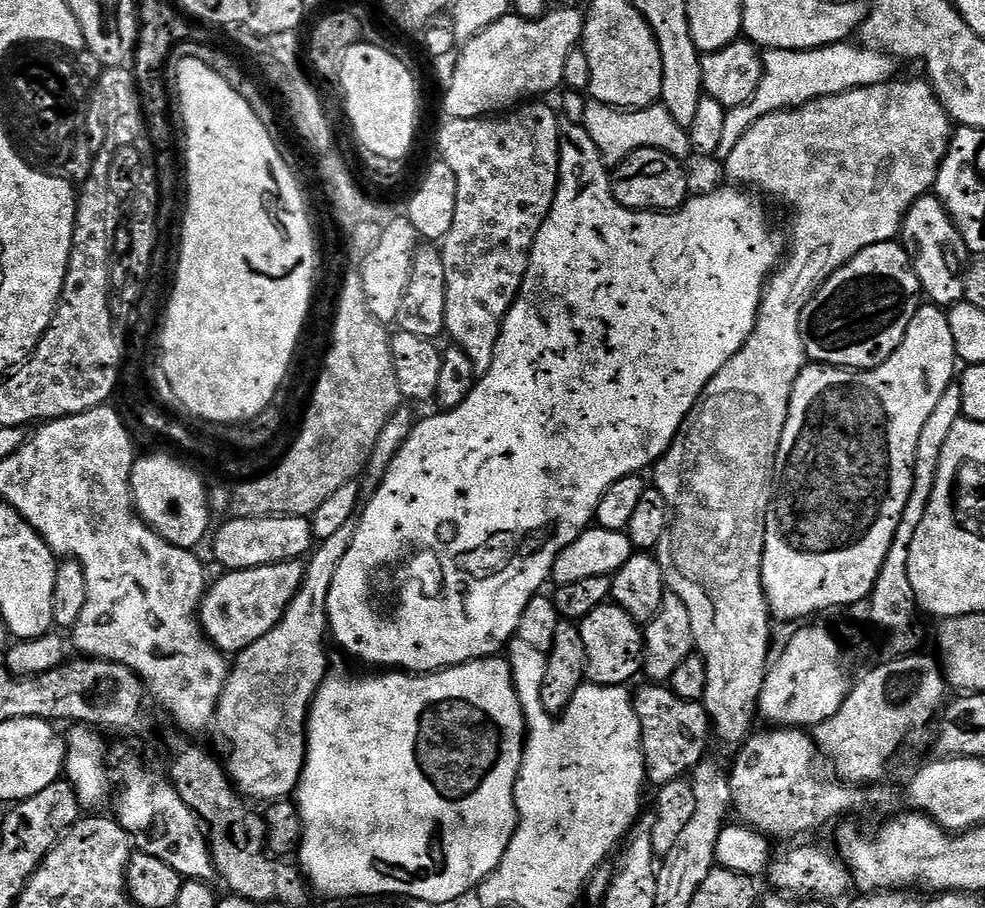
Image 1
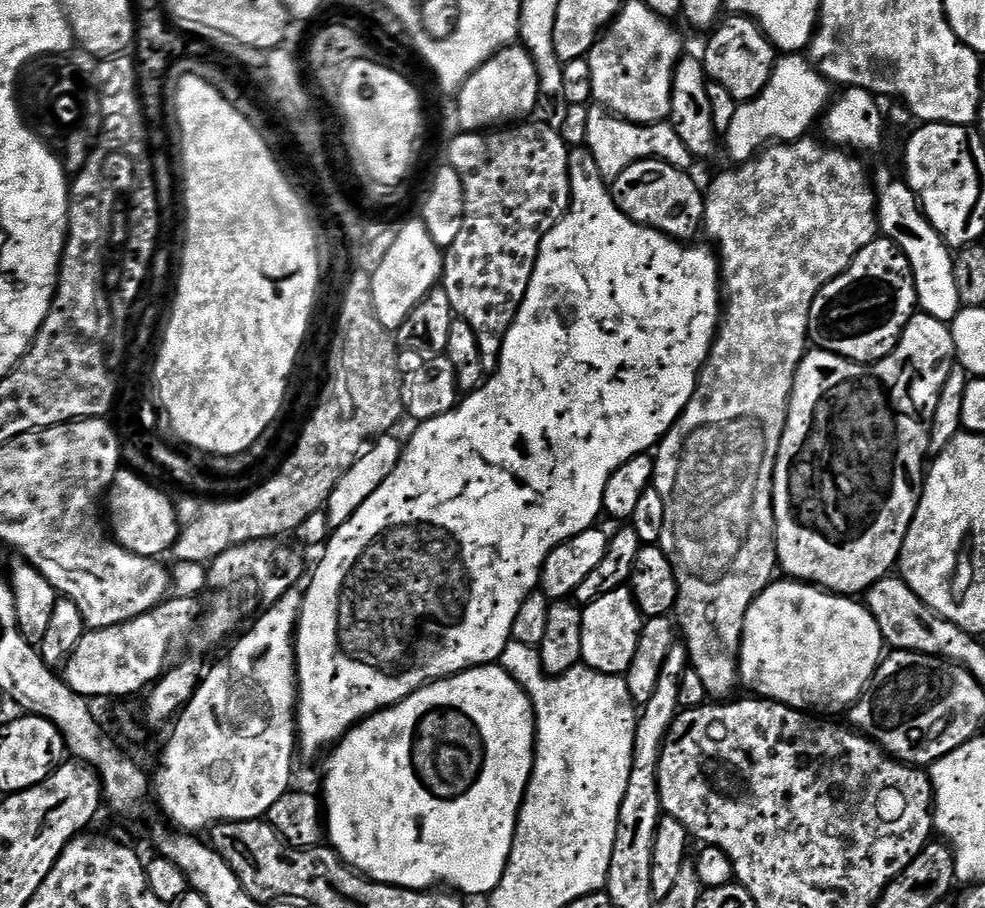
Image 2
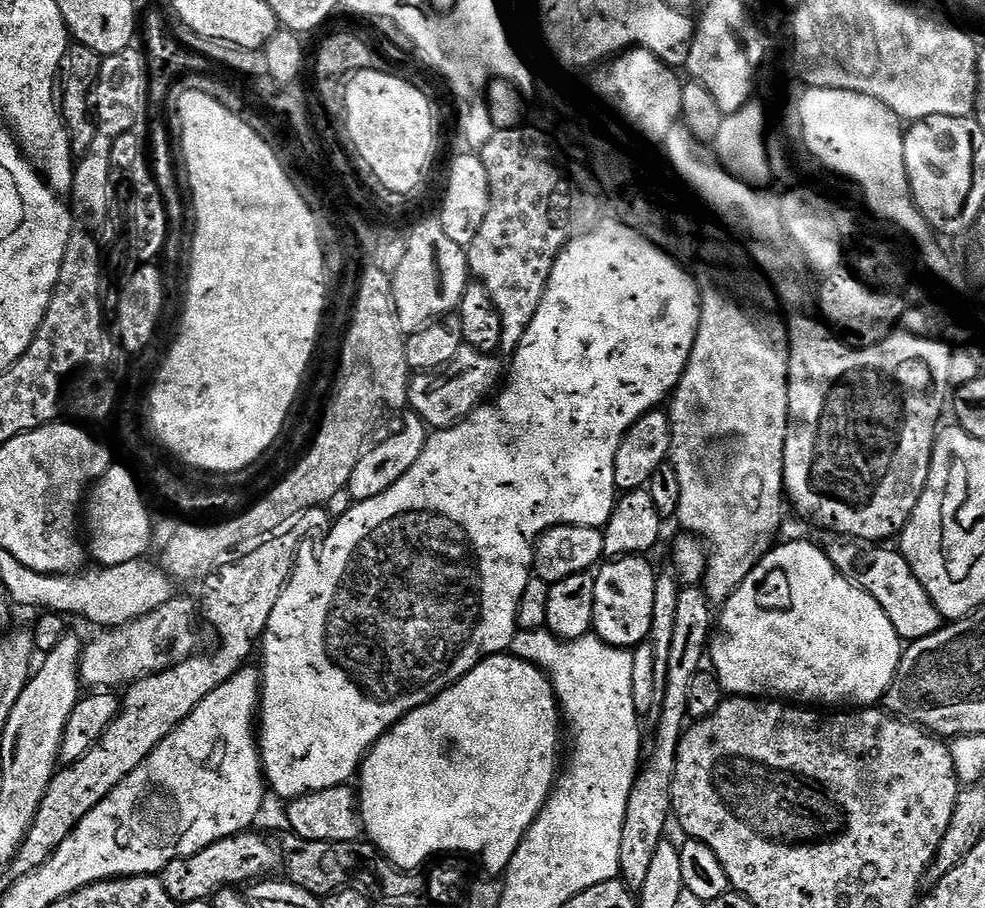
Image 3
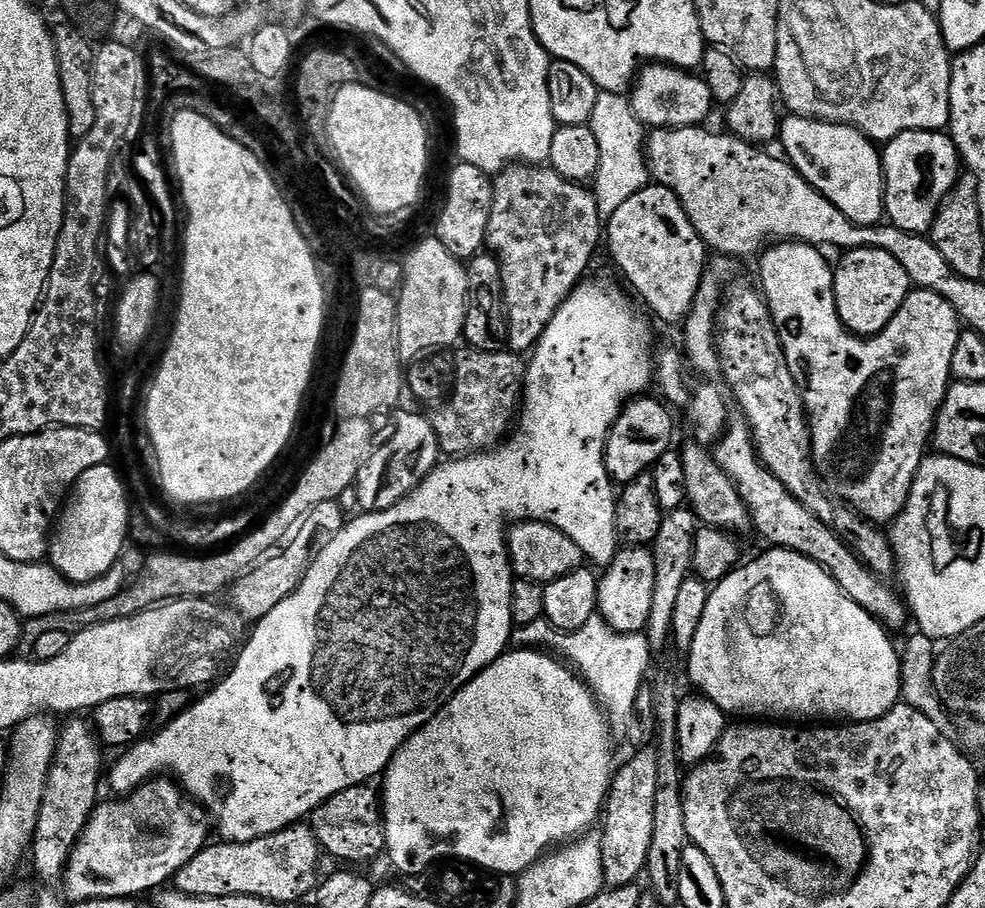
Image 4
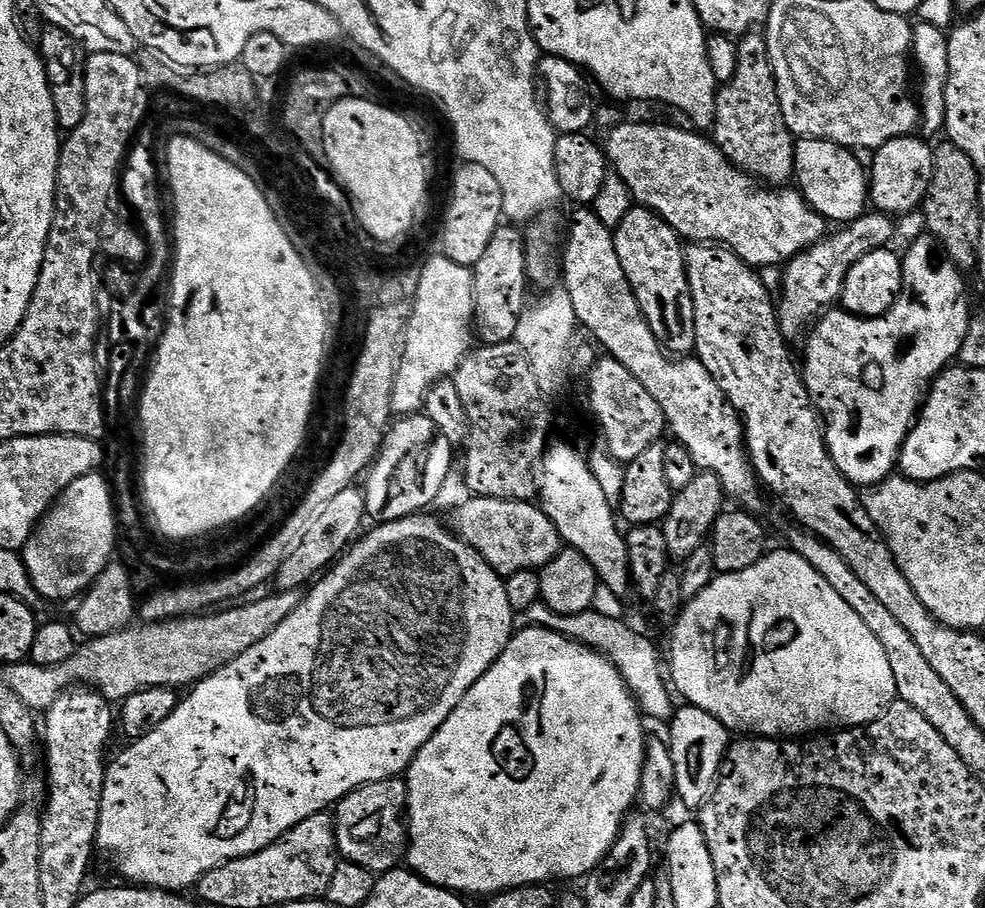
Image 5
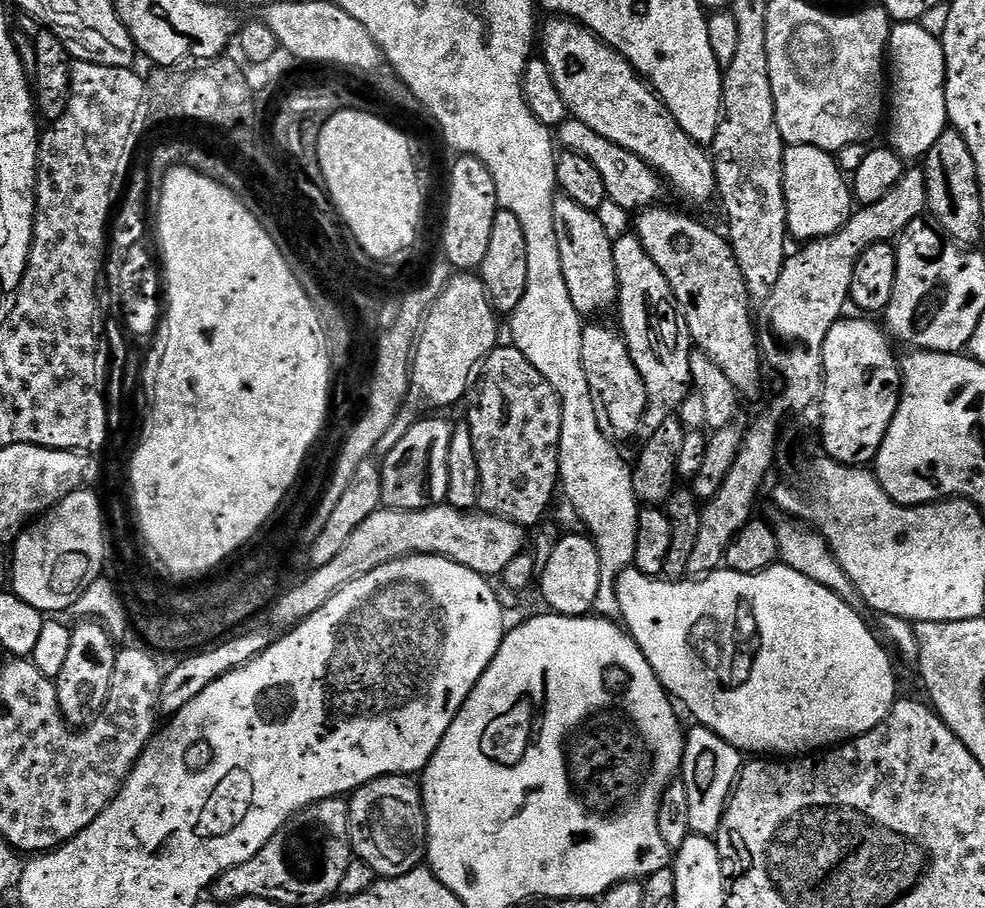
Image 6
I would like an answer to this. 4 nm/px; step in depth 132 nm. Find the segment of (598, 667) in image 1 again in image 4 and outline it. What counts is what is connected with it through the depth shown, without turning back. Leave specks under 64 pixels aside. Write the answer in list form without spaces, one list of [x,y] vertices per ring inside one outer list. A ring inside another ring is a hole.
[[[624,546],[616,553],[599,577],[596,612],[613,632],[644,632],[650,622],[650,605],[654,603],[654,558],[651,547]]]

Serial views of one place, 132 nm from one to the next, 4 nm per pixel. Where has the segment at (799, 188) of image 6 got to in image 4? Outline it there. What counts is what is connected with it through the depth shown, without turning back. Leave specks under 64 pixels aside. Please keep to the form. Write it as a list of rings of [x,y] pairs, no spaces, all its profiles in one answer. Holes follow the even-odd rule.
[[[788,114],[781,119],[778,144],[784,147],[783,155],[788,163],[804,175],[810,186],[814,186],[828,201],[838,206],[838,210],[842,210],[842,214],[846,214],[850,222],[860,225],[861,228],[868,228],[885,219],[884,162],[877,145],[867,136],[863,136],[857,128]]]

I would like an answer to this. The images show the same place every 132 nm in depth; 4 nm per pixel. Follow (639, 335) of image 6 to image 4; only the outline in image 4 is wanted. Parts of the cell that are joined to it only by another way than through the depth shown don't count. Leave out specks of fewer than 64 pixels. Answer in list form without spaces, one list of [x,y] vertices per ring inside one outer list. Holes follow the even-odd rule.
[[[618,206],[615,216],[611,217],[612,229],[606,232],[606,248],[614,263],[620,267],[628,284],[644,299],[644,304],[664,324],[683,325],[691,308],[695,295],[702,282],[705,265],[710,260],[710,252],[703,238],[694,230],[690,218],[684,224],[672,224],[664,232],[664,220],[672,224],[672,216],[644,216],[644,220],[624,220],[624,208]],[[628,224],[636,224],[640,232],[632,236]]]

